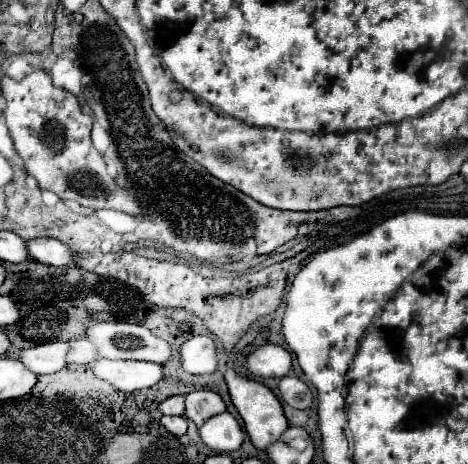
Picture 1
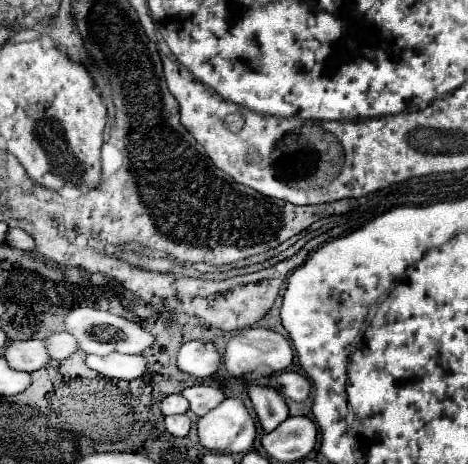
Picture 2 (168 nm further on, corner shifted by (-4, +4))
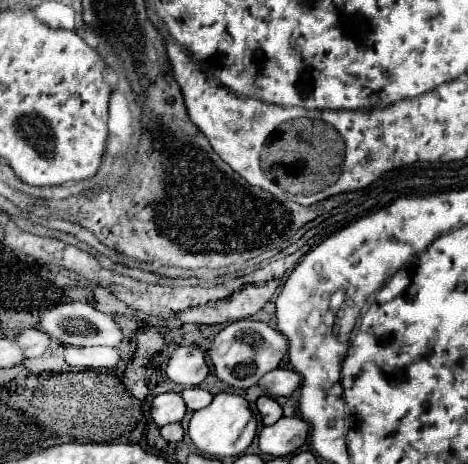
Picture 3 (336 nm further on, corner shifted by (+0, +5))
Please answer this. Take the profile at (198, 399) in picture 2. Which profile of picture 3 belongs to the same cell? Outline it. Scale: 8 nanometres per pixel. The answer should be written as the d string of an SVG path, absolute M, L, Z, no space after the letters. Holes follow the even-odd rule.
M185 388L185 390L181 392L181 396L183 396L183 400L187 402L187 408L193 410L193 412L209 406L211 400L213 400L213 396L211 396L207 390L203 390L203 388Z

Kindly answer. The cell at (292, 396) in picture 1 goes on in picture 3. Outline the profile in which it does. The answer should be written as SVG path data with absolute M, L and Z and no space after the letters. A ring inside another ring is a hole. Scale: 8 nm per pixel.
M275 368L273 372L267 372L261 380L259 386L273 398L277 396L291 396L297 388L299 388L301 376L293 370L285 370L285 368Z

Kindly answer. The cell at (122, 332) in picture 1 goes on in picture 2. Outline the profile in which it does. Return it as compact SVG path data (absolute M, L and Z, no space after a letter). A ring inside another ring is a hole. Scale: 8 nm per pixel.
M75 307L65 317L65 331L77 339L79 347L85 353L97 351L97 343L111 343L111 347L119 353L143 353L143 349L153 343L153 337L143 327L139 327L137 323L127 321L119 315L113 315L109 311L95 309L95 307Z

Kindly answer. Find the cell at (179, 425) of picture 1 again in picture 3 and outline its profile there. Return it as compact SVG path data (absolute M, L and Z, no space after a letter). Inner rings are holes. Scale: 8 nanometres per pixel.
M175 422L175 424L165 424L161 428L161 436L169 442L179 442L183 438L183 426L181 422Z

